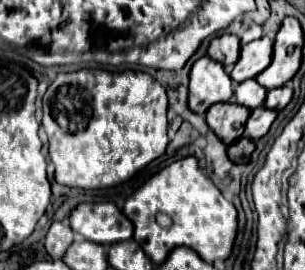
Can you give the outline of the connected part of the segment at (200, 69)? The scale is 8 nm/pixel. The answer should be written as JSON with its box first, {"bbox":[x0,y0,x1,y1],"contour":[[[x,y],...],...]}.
{"bbox":[189,56,233,114],"contour":[[[209,56],[199,58],[193,64],[189,80],[189,108],[197,114],[205,114],[211,104],[227,102],[233,96],[233,82],[225,68]]]}

